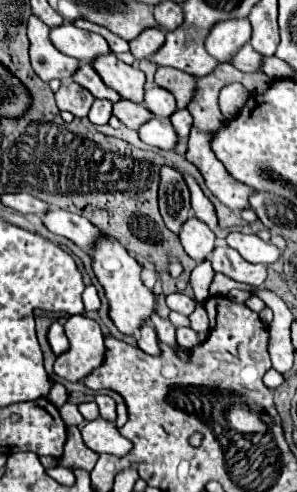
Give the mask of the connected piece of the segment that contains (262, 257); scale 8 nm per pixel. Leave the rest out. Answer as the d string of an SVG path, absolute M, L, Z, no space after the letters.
M232 232L228 234L226 242L250 264L274 264L280 258L280 250L274 244L260 240L256 234Z

